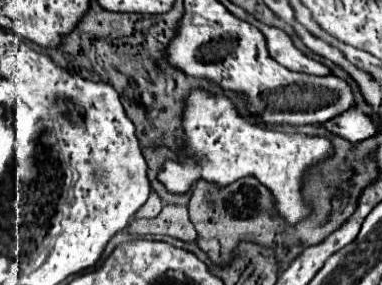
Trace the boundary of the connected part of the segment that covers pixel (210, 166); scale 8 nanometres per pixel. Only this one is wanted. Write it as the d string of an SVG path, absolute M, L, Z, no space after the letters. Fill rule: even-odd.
M195 90L191 96L187 96L183 128L187 132L187 154L183 162L167 162L159 172L159 180L167 186L169 192L185 192L191 184L197 182L197 178L225 186L239 180L241 176L251 174L273 192L277 212L289 224L297 224L309 214L309 206L301 198L301 178L307 166L313 166L321 158L333 154L329 140L321 136L283 134L261 128L241 118L231 100L209 96L203 90Z

